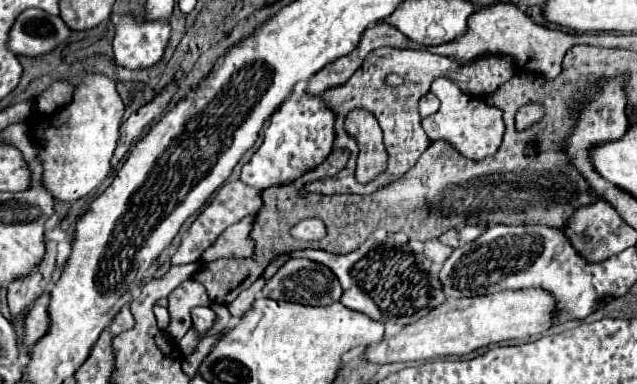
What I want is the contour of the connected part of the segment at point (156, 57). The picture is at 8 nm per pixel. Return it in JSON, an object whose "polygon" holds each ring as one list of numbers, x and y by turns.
{"polygon":[[132,16,114,18,114,58,116,64,128,70,146,70,158,64,170,40,170,24,134,22]]}

